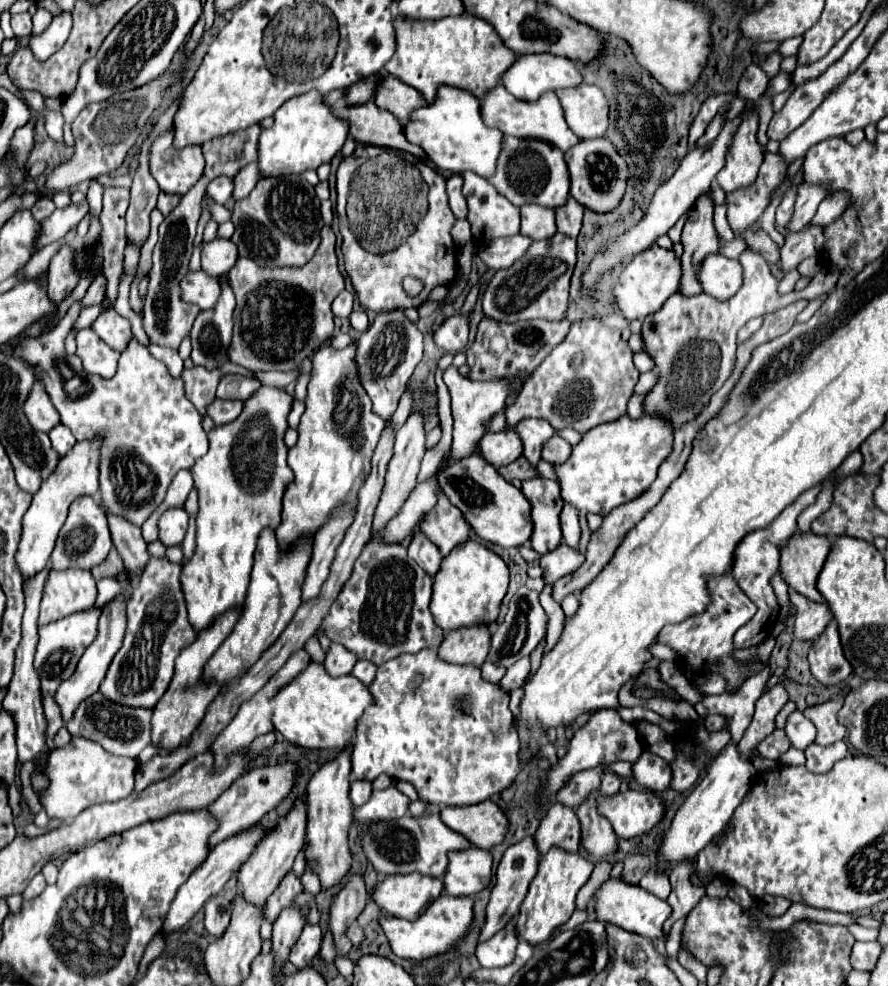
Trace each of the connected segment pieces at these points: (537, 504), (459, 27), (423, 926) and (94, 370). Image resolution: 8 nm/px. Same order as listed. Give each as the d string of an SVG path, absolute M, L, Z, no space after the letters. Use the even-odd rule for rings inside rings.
M547 478L522 481L522 492L531 504L533 521L533 550L545 554L561 544L559 512L563 500L559 486Z
M461 14L445 20L401 20L395 16L397 52L385 70L401 82L417 88L427 102L433 102L441 84L471 92L477 98L493 88L501 74L515 62L515 54L505 48L493 26L481 18Z
M441 894L417 920L403 920L403 918L387 918L381 916L379 924L393 948L393 952L401 958L421 962L425 958L445 954L459 938L463 938L469 930L473 920L473 898L469 896L447 896Z
M85 328L77 334L77 356L83 360L85 372L105 378L117 372L119 352L109 348L91 328Z

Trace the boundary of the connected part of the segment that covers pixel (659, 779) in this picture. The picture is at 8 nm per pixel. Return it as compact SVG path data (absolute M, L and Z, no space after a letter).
M645 750L641 754L641 758L633 764L633 778L643 788L661 794L661 792L669 790L669 784L673 780L673 772L663 758Z

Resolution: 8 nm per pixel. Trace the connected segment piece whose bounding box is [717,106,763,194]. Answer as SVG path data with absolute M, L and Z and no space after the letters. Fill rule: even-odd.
M751 106L747 108L749 110L743 112L745 120L733 136L733 144L727 152L725 166L721 168L721 172L717 172L717 182L725 194L753 184L763 164L763 150L755 138L759 120Z

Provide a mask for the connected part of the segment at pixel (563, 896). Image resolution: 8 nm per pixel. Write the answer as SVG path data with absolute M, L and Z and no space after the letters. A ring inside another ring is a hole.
M551 848L539 860L539 870L529 886L529 892L521 904L521 912L517 914L517 936L531 946L539 946L547 942L557 928L561 928L575 910L575 896L579 888L589 880L593 872L593 862L581 850L577 854L563 852L561 848Z

